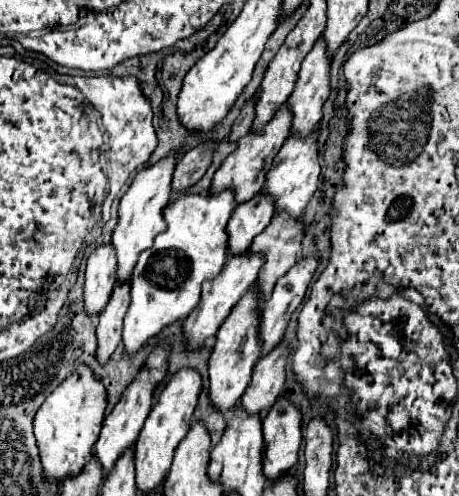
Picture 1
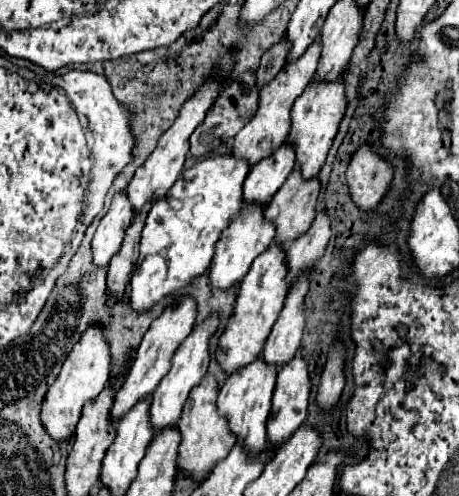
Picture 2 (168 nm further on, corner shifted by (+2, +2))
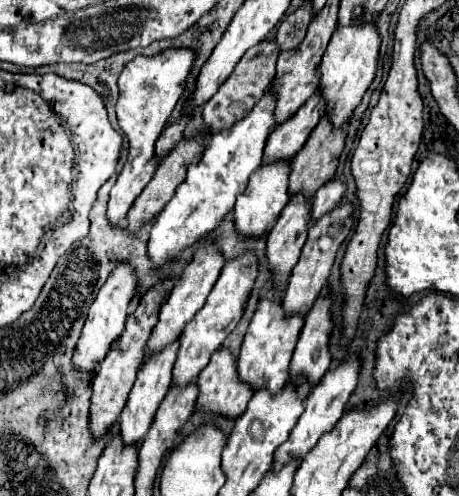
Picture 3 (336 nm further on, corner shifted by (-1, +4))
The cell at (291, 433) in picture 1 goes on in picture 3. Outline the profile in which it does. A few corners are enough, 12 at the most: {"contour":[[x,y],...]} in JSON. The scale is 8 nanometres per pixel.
{"contour":[[330,299],[306,315],[290,381],[318,385],[330,367]]}

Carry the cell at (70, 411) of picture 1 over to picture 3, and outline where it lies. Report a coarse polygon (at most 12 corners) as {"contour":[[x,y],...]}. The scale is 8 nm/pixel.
{"contour":[[120,263],[88,311],[72,365],[94,375],[122,335],[134,297]]}

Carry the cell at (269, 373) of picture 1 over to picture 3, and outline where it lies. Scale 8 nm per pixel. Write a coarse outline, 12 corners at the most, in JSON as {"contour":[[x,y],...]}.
{"contour":[[340,203],[310,227],[282,309],[306,317],[352,227]]}

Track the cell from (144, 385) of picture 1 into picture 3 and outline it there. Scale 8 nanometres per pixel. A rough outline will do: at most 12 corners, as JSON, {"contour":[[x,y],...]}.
{"contour":[[200,247],[154,327],[146,353],[174,343],[206,303],[224,257]]}

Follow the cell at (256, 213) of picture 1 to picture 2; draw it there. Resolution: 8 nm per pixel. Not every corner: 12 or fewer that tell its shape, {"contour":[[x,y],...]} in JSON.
{"contour":[[285,143],[255,163],[245,179],[247,203],[267,203],[293,171]]}

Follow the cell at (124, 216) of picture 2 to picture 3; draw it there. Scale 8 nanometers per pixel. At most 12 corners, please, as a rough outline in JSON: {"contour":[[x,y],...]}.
{"contour":[[194,53],[138,55],[118,79],[128,161],[106,217],[124,221],[158,163],[154,143]]}

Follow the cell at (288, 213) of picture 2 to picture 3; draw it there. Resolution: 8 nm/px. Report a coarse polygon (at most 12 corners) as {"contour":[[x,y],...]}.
{"contour":[[324,117],[290,161],[290,197],[334,177],[346,129]]}

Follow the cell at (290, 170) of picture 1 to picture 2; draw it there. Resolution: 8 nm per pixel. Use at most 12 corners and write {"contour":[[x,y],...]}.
{"contour":[[345,79],[309,83],[291,111],[295,167],[315,177],[347,111]]}

